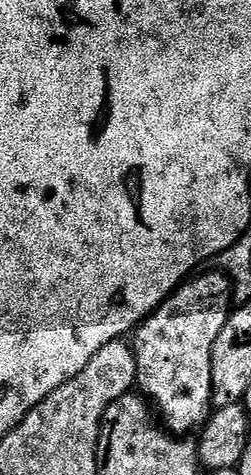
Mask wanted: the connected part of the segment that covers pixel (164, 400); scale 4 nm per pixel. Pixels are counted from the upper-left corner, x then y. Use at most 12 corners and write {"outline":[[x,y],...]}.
{"outline":[[225,271],[191,275],[138,325],[137,387],[174,434],[212,411]]}

